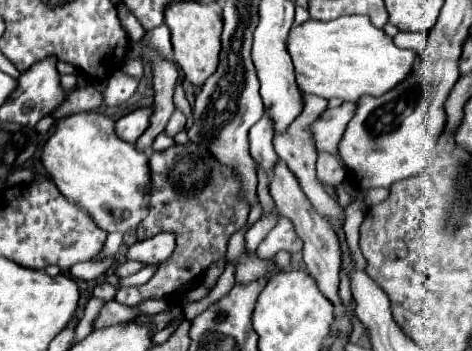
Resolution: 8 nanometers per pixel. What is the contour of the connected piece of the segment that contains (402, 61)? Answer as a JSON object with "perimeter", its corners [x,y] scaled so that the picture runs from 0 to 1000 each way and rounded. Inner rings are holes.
{"perimeter":[[[720,46],[703,63],[669,63],[665,51],[648,57],[644,68],[631,68],[610,97],[610,154],[623,177],[623,211],[631,251],[644,268],[669,268],[678,279],[725,279],[737,291],[754,291],[771,268],[809,274],[822,251],[835,251],[864,205],[873,199],[873,182],[881,177],[881,148],[843,137],[826,103],[814,97],[814,85],[801,85],[788,74],[780,46]]]}

